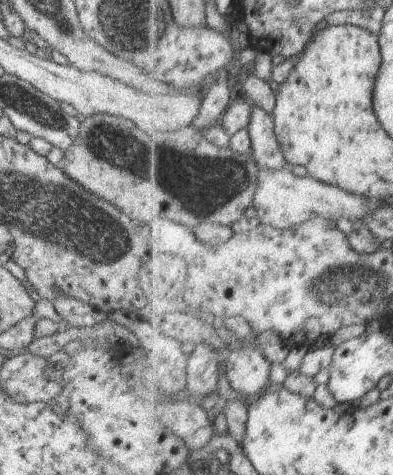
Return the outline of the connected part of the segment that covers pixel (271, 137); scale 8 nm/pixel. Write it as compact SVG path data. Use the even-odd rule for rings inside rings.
M252 103L251 122L248 126L254 148L254 158L260 168L276 170L289 167L280 142L276 137L274 116Z

